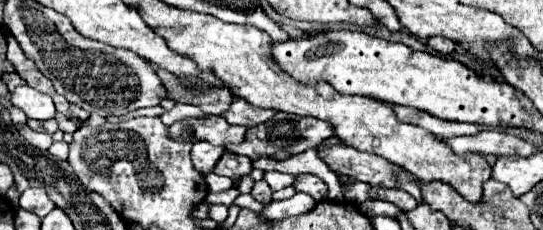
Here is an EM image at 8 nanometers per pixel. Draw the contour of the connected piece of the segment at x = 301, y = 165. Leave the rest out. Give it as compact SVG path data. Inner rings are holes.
M305 150L303 154L285 158L285 160L275 160L275 158L259 158L253 162L253 168L259 168L263 172L267 170L277 170L277 172L287 172L287 174L315 174L319 176L327 186L329 186L329 198L335 200L335 180L337 174L333 174L327 164L323 164L323 160L319 160L315 150Z

